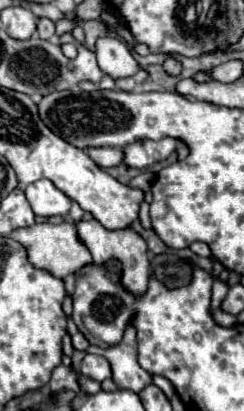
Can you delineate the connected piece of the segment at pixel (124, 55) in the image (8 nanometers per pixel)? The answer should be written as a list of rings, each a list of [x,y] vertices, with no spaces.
[[[99,38],[95,54],[97,54],[99,68],[105,74],[109,74],[113,80],[129,78],[139,68],[131,50],[117,38]]]

